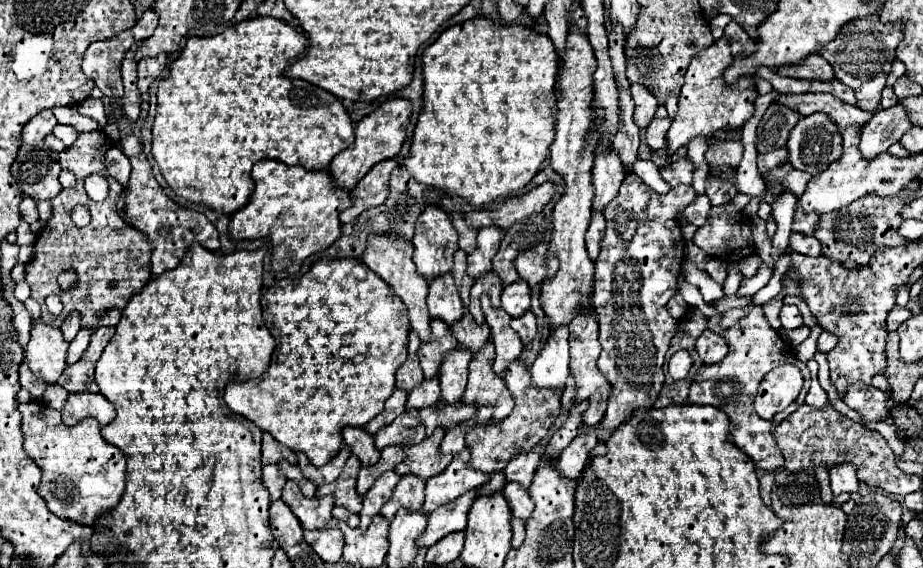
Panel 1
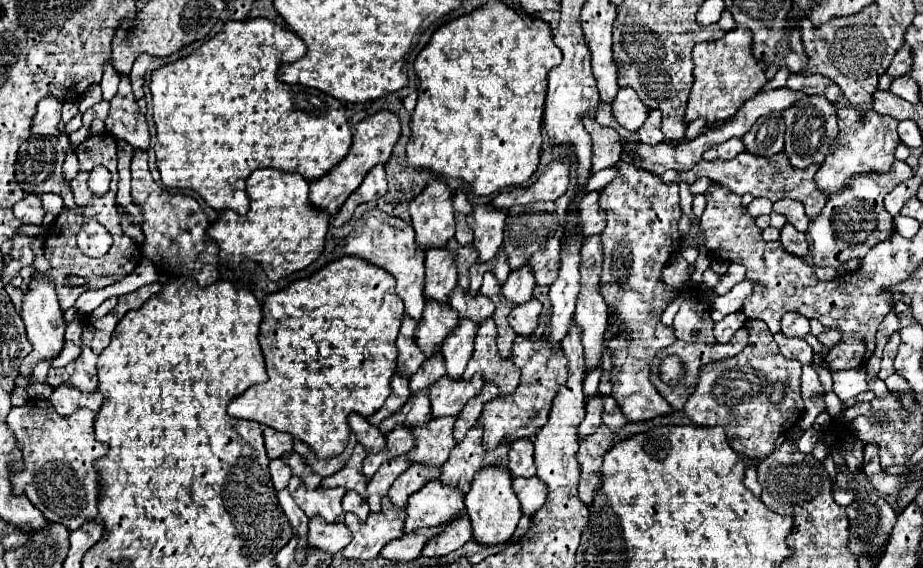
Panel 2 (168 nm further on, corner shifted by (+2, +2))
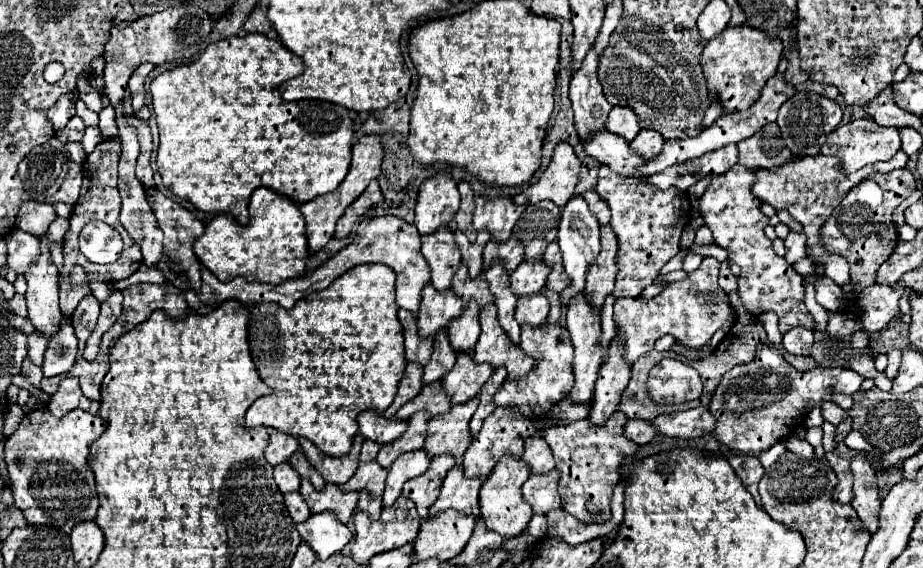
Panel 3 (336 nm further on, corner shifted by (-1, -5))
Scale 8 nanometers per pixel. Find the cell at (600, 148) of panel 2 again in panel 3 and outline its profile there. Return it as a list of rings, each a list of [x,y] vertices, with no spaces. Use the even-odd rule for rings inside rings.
[[[590,50],[588,58],[584,58],[582,66],[572,74],[570,80],[570,100],[574,110],[574,122],[580,140],[588,142],[588,138],[596,130],[604,130],[612,104],[604,98],[600,82],[596,78],[598,58]]]

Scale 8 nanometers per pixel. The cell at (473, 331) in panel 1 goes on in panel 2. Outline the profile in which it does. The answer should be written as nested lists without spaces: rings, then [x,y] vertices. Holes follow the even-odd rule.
[[[459,285],[449,295],[449,305],[459,313],[461,319],[471,319],[475,323],[489,319],[495,311],[495,305],[489,297],[485,297],[483,293],[471,295],[469,291],[461,289]]]

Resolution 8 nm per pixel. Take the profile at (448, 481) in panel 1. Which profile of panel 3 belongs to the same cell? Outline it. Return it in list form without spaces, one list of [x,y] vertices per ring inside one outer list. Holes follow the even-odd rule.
[[[496,408],[486,420],[484,426],[480,430],[480,434],[476,438],[472,438],[470,448],[466,450],[464,458],[462,458],[462,470],[466,478],[486,478],[494,464],[502,458],[502,456],[512,456],[512,458],[520,458],[522,450],[524,450],[524,436],[534,436],[538,432],[538,426],[526,418],[520,418],[520,414],[516,410],[502,410]]]

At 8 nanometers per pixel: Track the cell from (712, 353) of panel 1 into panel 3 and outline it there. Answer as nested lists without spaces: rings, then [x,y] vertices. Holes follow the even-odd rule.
[[[704,258],[700,268],[688,274],[686,280],[668,284],[662,294],[654,298],[618,298],[614,304],[614,320],[618,336],[622,338],[624,360],[634,364],[642,354],[650,352],[654,342],[664,334],[672,334],[690,348],[700,348],[710,342],[718,328],[728,326],[730,302],[718,286],[718,270],[720,264],[716,258]]]

